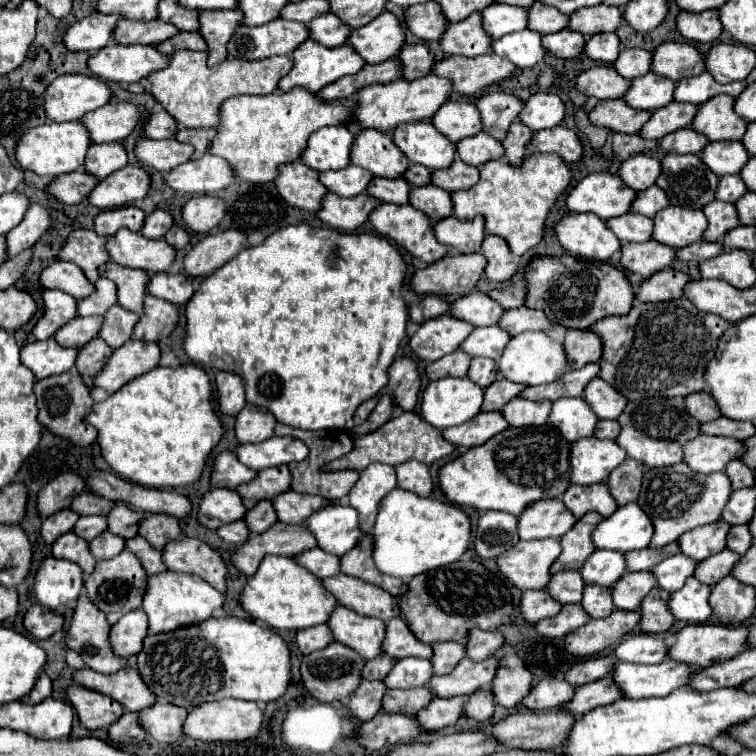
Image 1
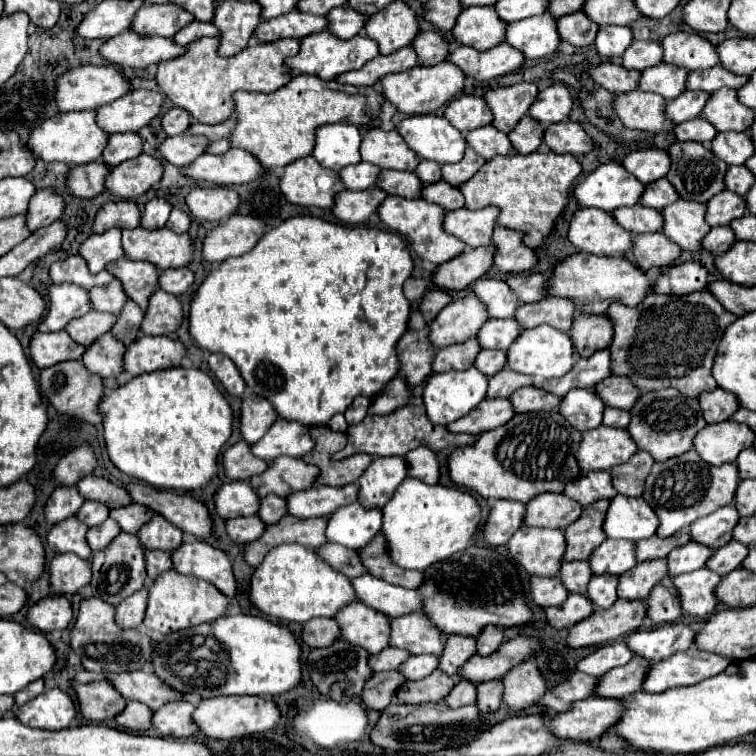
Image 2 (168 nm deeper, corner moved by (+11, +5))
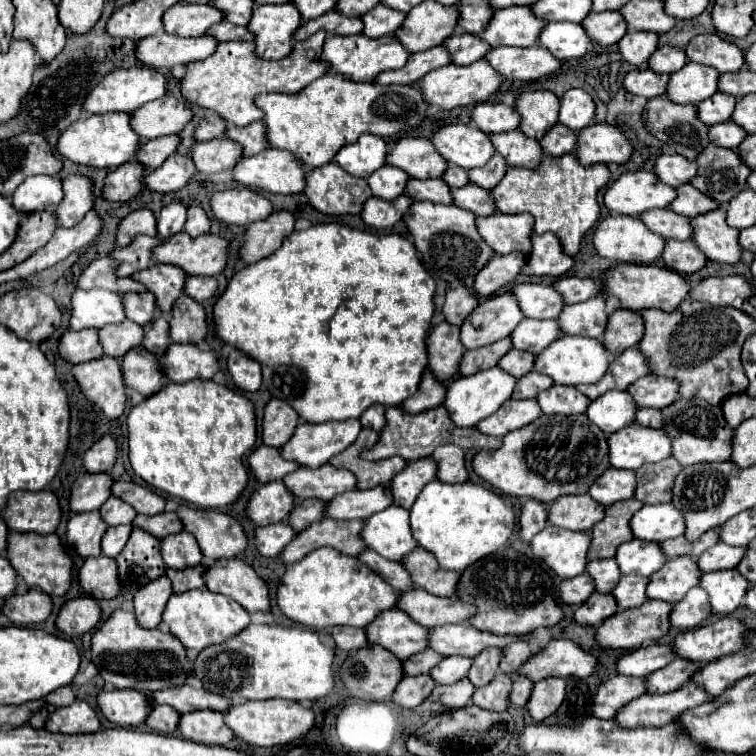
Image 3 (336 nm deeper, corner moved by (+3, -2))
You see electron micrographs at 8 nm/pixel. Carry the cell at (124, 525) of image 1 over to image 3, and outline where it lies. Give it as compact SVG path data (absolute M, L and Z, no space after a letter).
M161 513L161 515L153 515L153 517L137 515L133 525L145 529L147 533L153 533L157 539L183 531L183 525L181 525L181 519L177 517L177 513Z

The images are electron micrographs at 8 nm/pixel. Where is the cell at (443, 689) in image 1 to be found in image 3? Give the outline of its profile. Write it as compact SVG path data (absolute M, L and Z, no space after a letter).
M561 639L545 645L537 655L533 655L521 669L519 675L531 681L541 681L545 677L589 677L597 667L597 657L583 651L579 643Z

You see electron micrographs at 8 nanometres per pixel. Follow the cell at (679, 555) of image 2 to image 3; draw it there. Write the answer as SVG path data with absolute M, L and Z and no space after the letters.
M721 541L715 547L701 553L697 563L699 563L703 573L721 571L721 569L733 569L733 567L739 565L739 561L745 557L745 553L747 553L747 547L733 547L733 545L725 545Z

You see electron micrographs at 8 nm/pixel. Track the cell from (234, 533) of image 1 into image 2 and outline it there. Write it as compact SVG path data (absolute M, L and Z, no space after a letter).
M247 516L247 518L231 518L227 520L227 534L233 542L237 544L249 544L253 540L257 540L263 530L265 524L257 518L257 516Z

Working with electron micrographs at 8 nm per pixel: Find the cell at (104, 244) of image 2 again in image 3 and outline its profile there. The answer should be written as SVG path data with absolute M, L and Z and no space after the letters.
M139 235L139 237L135 237L135 241L129 247L115 249L111 255L121 263L117 269L117 275L129 277L141 269L151 267L155 263L153 261L153 249L161 243L163 243L163 239L159 239L159 237Z

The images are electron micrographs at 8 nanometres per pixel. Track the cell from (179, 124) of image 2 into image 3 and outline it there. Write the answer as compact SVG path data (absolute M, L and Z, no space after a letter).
M211 111L205 119L201 119L201 123L199 123L197 131L195 131L195 137L197 137L197 141L209 141L209 139L223 137L225 131L227 131L225 119Z

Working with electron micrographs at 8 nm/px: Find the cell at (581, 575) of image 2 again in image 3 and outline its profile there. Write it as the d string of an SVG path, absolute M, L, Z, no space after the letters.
M597 559L587 563L587 573L595 579L595 587L599 593L609 593L613 585L621 579L621 571L617 569L615 559Z

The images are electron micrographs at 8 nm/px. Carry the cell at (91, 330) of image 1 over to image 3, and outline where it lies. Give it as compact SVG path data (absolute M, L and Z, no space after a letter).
M123 321L119 325L105 325L99 329L101 345L105 347L105 355L123 359L129 349L141 347L141 337L145 335L143 327L133 321Z

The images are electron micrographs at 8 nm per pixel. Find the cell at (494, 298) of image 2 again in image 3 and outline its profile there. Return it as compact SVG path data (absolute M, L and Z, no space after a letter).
M525 283L525 285L515 285L513 293L525 317L531 319L557 319L565 307L561 293L557 293L553 285Z

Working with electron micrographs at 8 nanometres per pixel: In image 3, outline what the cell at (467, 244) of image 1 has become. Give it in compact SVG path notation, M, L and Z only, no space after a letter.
M495 213L491 217L479 217L477 229L481 237L499 255L507 255L513 251L529 253L531 249L533 217L529 213L521 213L521 215Z

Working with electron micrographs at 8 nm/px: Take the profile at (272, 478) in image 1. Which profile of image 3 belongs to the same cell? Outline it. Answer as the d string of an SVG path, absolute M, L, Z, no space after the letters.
M323 465L317 469L301 467L289 473L283 483L299 499L317 497L321 501L331 501L335 495L357 489L357 479L347 469L337 469L333 465Z

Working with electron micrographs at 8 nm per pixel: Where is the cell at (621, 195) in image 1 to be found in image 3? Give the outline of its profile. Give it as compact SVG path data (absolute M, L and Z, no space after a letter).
M633 171L623 173L611 187L605 191L605 205L615 215L635 215L653 209L667 207L669 201L677 197L675 187L657 181L653 171Z

